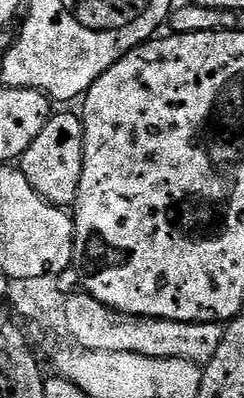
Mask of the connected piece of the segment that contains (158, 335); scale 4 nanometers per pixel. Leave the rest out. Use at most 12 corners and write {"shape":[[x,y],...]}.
{"shape":[[71,293],[71,339],[86,350],[203,366],[220,324],[123,316]]}

